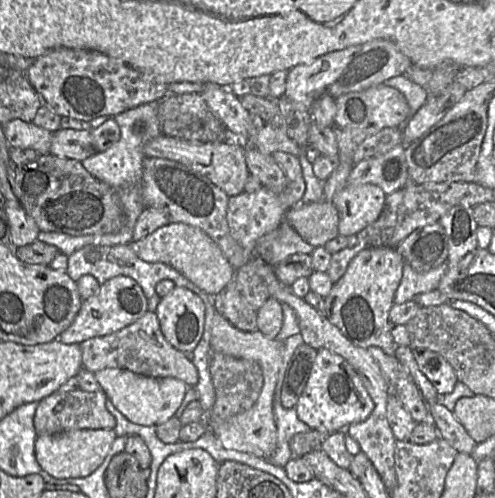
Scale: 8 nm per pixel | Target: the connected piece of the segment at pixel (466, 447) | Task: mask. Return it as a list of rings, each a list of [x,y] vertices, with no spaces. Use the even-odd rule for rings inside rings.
[[[429,403],[438,436],[448,441],[458,453],[472,454],[477,442],[467,433],[452,411],[440,403]]]

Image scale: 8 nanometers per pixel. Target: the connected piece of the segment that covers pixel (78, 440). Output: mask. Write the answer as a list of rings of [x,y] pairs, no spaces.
[[[113,429],[70,430],[52,435],[38,435],[35,457],[40,467],[55,478],[82,478],[96,471],[104,462],[117,434]]]

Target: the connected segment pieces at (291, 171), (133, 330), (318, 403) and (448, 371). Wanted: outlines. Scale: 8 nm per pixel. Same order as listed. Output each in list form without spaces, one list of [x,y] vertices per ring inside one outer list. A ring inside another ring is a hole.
[[[275,151],[271,154],[275,162],[283,169],[287,184],[281,193],[274,193],[261,187],[261,183],[254,176],[249,176],[244,191],[229,197],[227,208],[227,222],[229,233],[218,241],[223,254],[236,270],[256,254],[258,240],[265,234],[275,230],[285,219],[287,210],[300,203],[305,193],[306,184],[298,156]]]
[[[155,312],[145,314],[123,329],[105,336],[93,337],[80,344],[82,368],[96,373],[107,368],[129,370],[147,377],[173,377],[195,387],[198,371],[190,359],[190,353],[174,348],[162,334],[158,317]]]
[[[324,348],[317,356],[298,402],[298,418],[313,430],[334,433],[346,431],[351,424],[363,422],[373,412],[375,404],[354,368],[340,355]]]
[[[428,349],[413,350],[414,358],[421,372],[430,380],[439,395],[451,393],[457,382],[452,365],[439,353]]]

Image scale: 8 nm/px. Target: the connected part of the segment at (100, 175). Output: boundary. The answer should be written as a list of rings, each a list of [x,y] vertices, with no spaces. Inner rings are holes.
[[[158,101],[141,104],[134,108],[122,111],[115,116],[120,129],[120,137],[108,149],[95,152],[93,155],[81,161],[83,167],[94,177],[114,187],[119,195],[125,223],[117,233],[101,235],[70,236],[58,232],[40,232],[37,240],[51,244],[60,253],[70,256],[75,251],[86,245],[115,246],[128,245],[133,241],[133,231],[138,216],[145,208],[142,199],[142,173],[143,163],[146,158],[143,147],[146,142],[161,134],[158,118]]]

